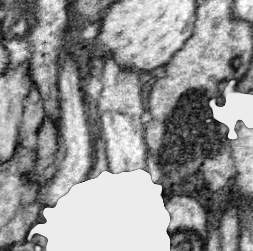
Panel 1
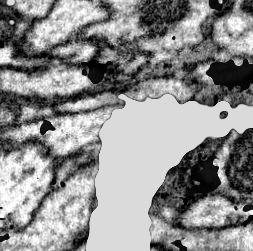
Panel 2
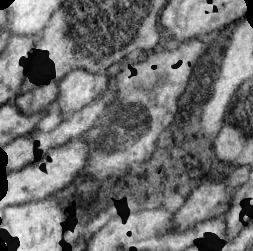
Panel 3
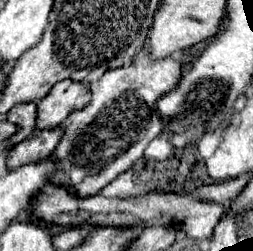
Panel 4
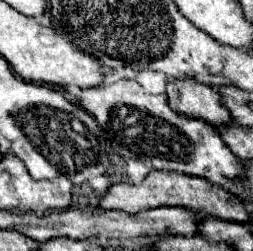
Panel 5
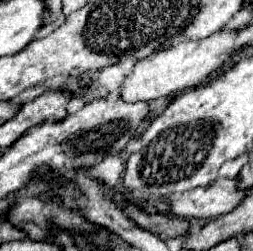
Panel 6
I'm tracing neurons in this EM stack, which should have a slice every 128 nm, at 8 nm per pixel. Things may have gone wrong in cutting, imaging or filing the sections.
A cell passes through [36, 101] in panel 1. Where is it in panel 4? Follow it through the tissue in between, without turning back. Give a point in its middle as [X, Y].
[25, 115]

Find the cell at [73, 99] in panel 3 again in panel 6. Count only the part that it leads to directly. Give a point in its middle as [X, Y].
[52, 106]

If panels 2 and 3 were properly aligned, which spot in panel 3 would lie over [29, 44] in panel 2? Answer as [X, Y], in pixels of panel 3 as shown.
[8, 83]

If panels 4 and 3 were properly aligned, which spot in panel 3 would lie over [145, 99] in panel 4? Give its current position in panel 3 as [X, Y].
[147, 101]

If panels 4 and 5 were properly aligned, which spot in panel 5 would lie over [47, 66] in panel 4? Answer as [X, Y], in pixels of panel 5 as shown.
[179, 43]

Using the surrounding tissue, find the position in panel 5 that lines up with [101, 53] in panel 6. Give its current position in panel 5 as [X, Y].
[151, 53]

